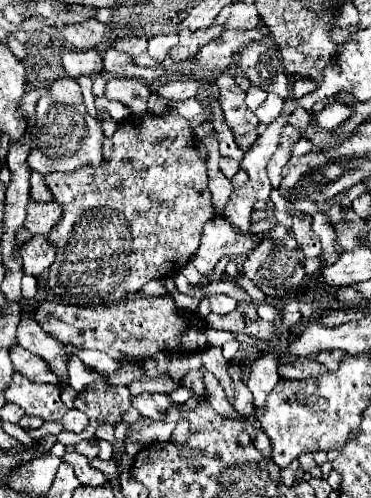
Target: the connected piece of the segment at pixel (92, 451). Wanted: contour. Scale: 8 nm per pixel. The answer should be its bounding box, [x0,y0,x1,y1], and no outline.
[75,439,99,461]

